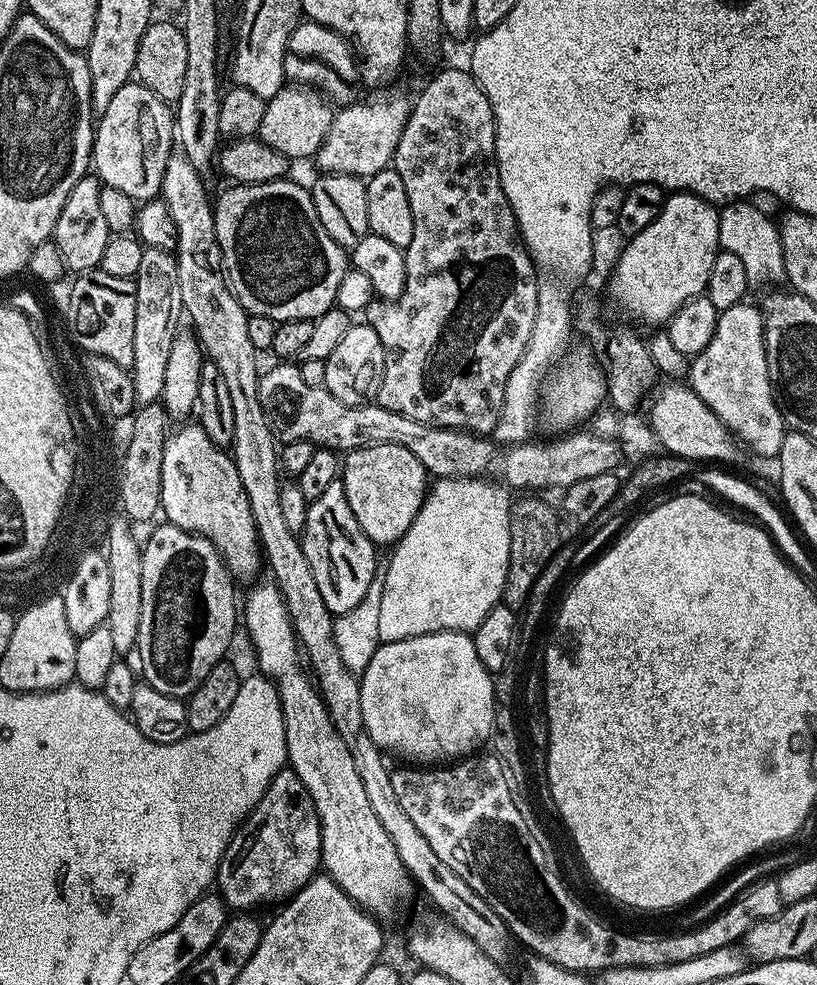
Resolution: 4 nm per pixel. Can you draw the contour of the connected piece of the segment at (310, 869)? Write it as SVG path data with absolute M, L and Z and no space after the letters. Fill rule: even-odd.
M310 822L310 828L308 830L298 830L298 836L300 838L282 838L280 834L266 834L266 830L262 830L260 827L257 827L254 832L254 838L252 840L252 845L248 848L248 853L240 860L240 865L232 872L232 877L228 880L228 885L225 886L224 892L222 891L222 899L229 909L239 910L241 913L248 912L251 908L268 908L271 904L278 904L277 906L283 905L285 902L291 901L292 897L296 895L297 892L303 890L303 888L308 884L309 880L313 876L317 875L318 869L322 864L322 849L318 847L318 838L316 835L320 833L320 826L314 826L314 822Z

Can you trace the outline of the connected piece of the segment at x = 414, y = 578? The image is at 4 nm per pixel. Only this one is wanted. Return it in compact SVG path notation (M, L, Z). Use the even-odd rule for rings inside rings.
M484 478L473 479L437 479L429 487L424 504L414 518L410 530L404 537L397 540L391 549L392 561L388 564L388 573L383 573L384 593L378 596L380 602L380 616L378 628L380 639L386 645L392 644L395 640L408 640L411 636L431 637L438 632L459 632L461 634L471 633L480 627L485 618L491 614L492 609L501 603L504 595L504 587L508 581L508 563L510 562L510 500L503 496L501 489L495 483L489 482Z

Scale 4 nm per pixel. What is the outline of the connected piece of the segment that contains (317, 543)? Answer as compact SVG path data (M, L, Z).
M328 485L326 491L327 495L321 495L309 503L302 543L326 606L331 613L344 618L360 607L360 603L371 593L368 591L371 590L372 583L375 580L377 583L378 548L362 530L362 526L358 526L358 518L354 518L354 510L350 510L350 502L346 502L344 489Z

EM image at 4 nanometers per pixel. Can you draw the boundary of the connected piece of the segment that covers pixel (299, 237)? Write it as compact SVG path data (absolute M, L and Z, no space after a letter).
M273 182L271 184L236 186L232 187L233 189L226 189L220 197L215 197L216 241L220 243L222 264L228 267L228 274L226 273L227 283L230 285L233 295L236 296L238 302L244 307L249 316L265 316L266 319L273 322L281 322L280 320L305 320L305 322L311 322L317 316L330 311L334 307L338 286L342 286L342 278L346 271L346 265L344 265L344 260L346 264L346 252L338 242L334 242L334 238L330 238L330 234L326 234L326 230L316 213L311 191L307 187L303 188L300 184L284 183Z

